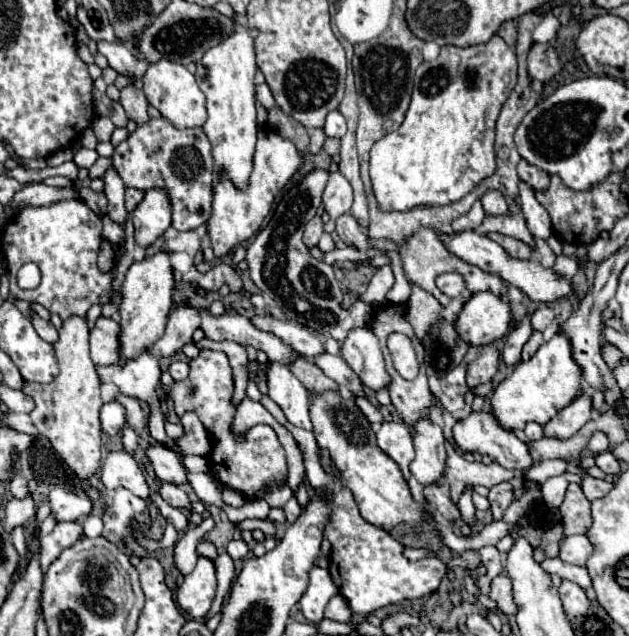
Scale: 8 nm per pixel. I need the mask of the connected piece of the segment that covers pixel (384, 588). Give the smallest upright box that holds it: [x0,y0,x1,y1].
[325,487,445,615]

